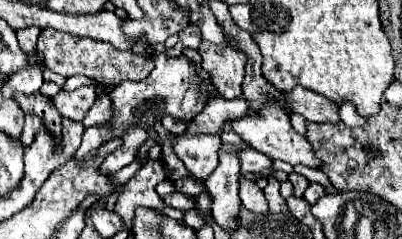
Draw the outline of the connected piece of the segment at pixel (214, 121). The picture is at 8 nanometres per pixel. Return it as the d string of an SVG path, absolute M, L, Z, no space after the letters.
M214 96L208 106L188 124L186 132L180 136L198 136L198 134L214 134L220 136L224 124L230 118L242 118L250 112L250 104L246 98L224 100L222 96Z

